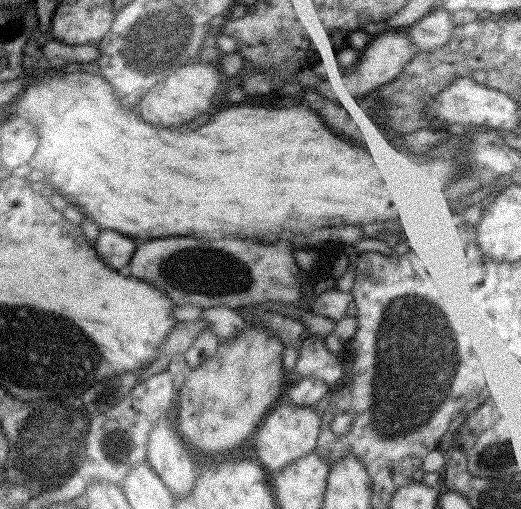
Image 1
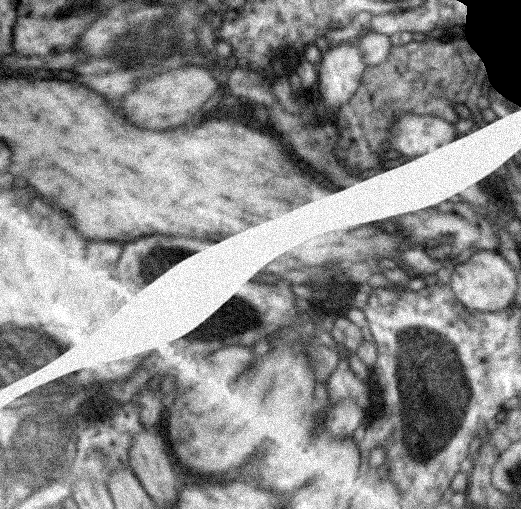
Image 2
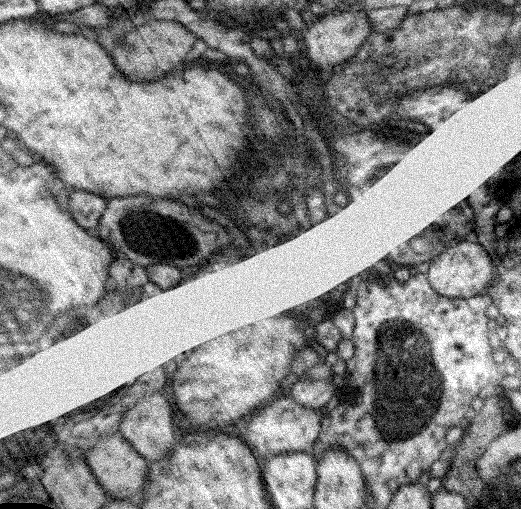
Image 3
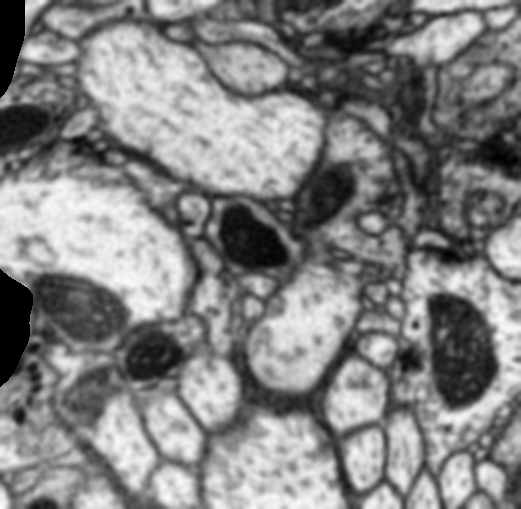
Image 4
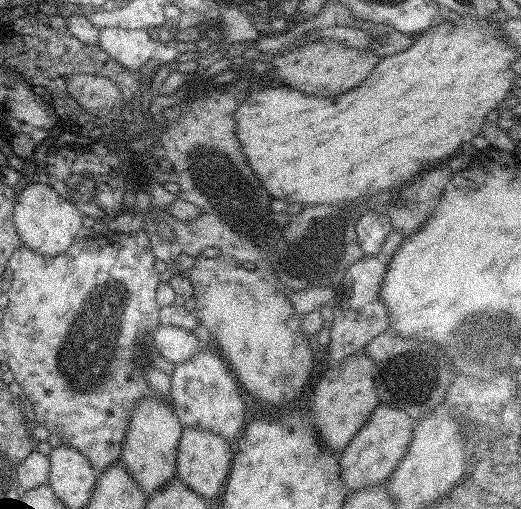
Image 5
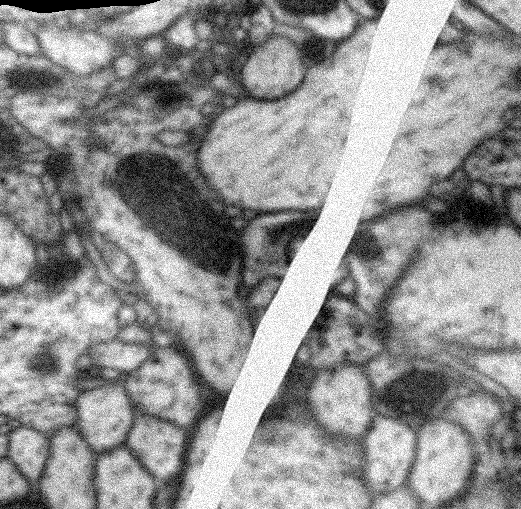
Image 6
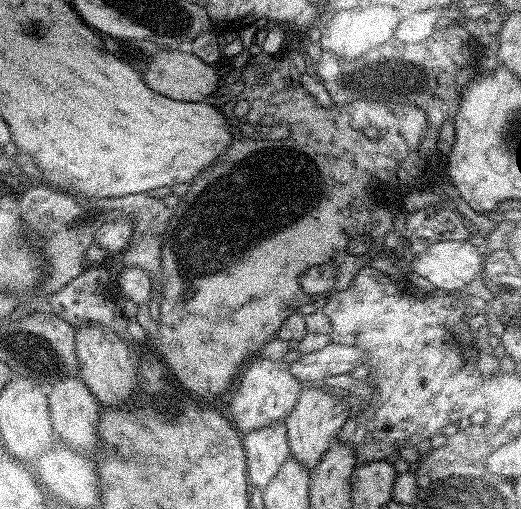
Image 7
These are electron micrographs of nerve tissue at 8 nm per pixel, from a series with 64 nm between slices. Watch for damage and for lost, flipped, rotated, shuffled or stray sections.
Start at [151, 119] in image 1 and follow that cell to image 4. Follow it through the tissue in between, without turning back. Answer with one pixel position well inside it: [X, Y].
[247, 69]

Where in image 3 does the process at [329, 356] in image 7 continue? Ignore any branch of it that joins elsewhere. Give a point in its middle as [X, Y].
[314, 394]

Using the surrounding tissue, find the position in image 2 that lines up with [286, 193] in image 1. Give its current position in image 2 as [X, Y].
[257, 217]

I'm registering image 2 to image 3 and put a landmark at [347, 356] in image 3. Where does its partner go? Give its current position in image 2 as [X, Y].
[370, 357]

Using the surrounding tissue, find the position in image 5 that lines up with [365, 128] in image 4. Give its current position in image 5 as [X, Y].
[190, 121]

